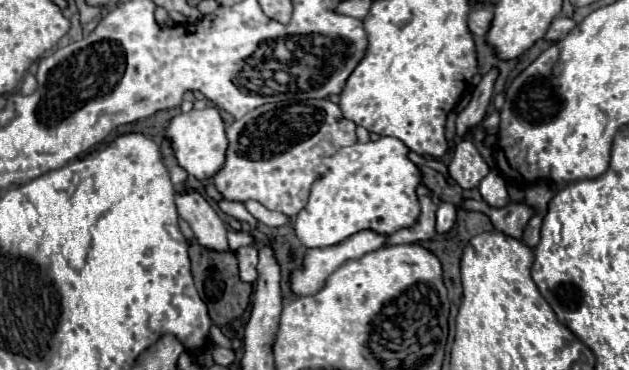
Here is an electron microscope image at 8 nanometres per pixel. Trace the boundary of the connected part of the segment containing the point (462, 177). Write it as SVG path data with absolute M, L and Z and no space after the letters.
M462 139L454 149L448 171L462 189L474 189L490 173L490 167L482 159L474 143L470 139Z

